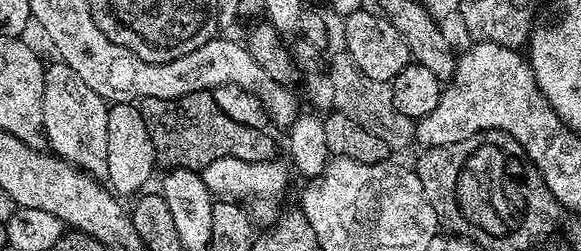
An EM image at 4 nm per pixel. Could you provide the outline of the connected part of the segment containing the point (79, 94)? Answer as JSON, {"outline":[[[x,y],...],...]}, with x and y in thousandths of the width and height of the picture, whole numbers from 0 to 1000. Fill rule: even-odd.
{"outline":[[[90,247],[79,259],[74,295],[74,482],[86,602],[117,637],[127,669],[165,709],[182,705],[188,645],[188,518],[184,514],[186,402],[167,378],[127,287],[115,247]]]}

